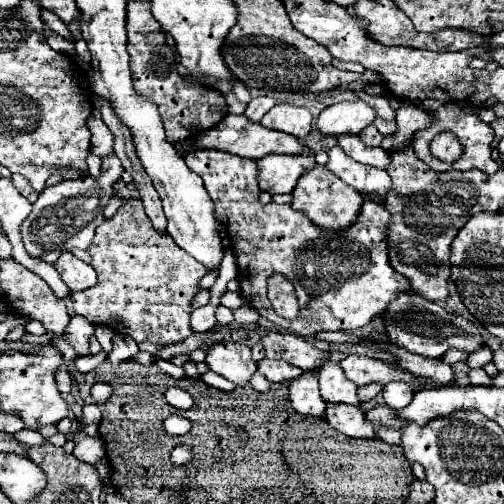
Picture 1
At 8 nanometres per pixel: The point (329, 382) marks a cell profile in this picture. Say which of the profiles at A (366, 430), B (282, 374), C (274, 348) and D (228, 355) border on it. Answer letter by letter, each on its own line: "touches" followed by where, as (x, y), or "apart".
A: touches (346, 404)
B: apart
C: touches (323, 365)
D: apart

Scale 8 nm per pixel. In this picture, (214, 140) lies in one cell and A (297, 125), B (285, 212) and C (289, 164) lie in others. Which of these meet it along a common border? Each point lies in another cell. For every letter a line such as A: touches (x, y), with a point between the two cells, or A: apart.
A: touches (280, 131)
B: touches (227, 152)
C: touches (283, 154)

